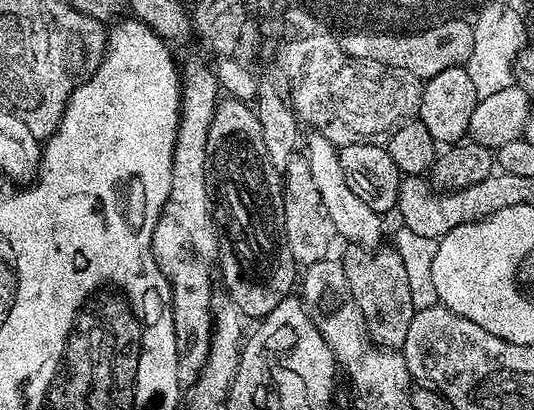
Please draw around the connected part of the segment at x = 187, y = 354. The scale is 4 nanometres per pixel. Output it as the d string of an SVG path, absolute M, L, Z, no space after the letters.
M188 62L179 67L180 72L180 119L178 120L178 128L176 129L176 143L174 144L174 160L172 161L172 179L170 180L170 196L166 200L166 204L162 208L162 212L160 213L160 219L158 220L158 224L154 232L152 233L152 254L156 257L156 262L160 266L160 270L162 273L167 276L168 283L172 285L172 311L174 312L174 330L176 332L176 343L178 344L178 352L180 355L178 356L178 376L180 377L180 385L181 387L187 388L192 385L193 382L196 381L196 377L202 372L202 368L206 364L206 356L210 352L210 344L212 343L212 328L214 325L214 297L212 298L212 274L214 278L214 271L218 266L218 259L220 257L220 234L216 229L215 222L212 221L212 199L208 193L208 157L206 156L206 140L208 139L208 133L210 132L210 124L214 120L214 112L216 111L216 103L218 99L221 97L222 91L220 89L220 83L216 80L216 71L213 69L211 65L207 66L204 62Z

